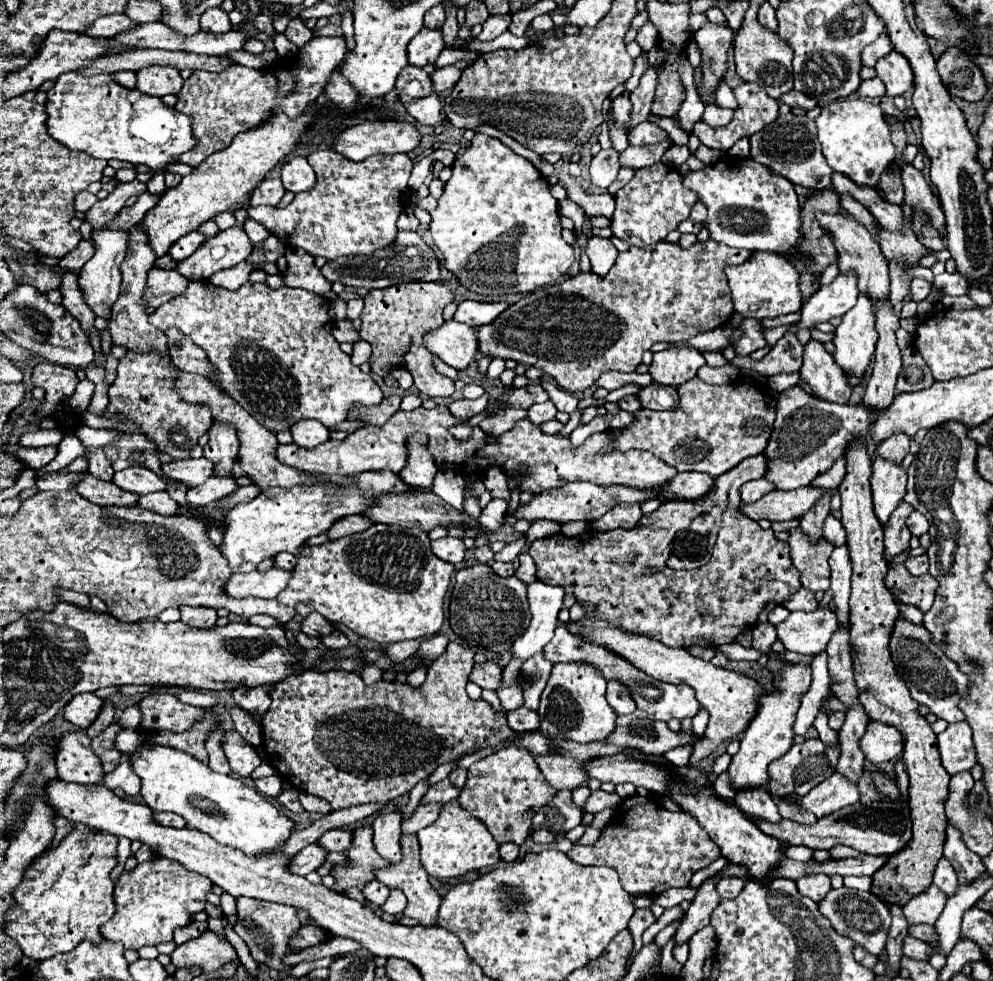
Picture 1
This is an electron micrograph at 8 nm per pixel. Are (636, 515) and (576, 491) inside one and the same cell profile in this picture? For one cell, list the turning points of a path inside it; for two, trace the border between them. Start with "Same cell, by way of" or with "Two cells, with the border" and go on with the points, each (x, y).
Two cells, with the border (590, 523), (602, 518), (616, 505), (634, 503), (641, 505)

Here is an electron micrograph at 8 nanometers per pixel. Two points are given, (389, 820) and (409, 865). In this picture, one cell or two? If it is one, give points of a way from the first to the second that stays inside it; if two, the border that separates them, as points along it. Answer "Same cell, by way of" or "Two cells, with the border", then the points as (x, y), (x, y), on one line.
Two cells, with the border (390, 864), (397, 865), (400, 862), (400, 859), (402, 858), (401, 845), (399, 842), (402, 833)

